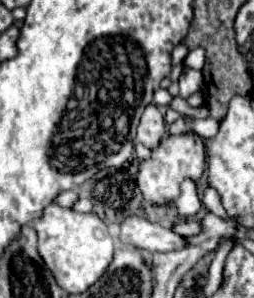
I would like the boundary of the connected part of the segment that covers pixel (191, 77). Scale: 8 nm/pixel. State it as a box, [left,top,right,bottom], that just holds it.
[179,65,203,99]

